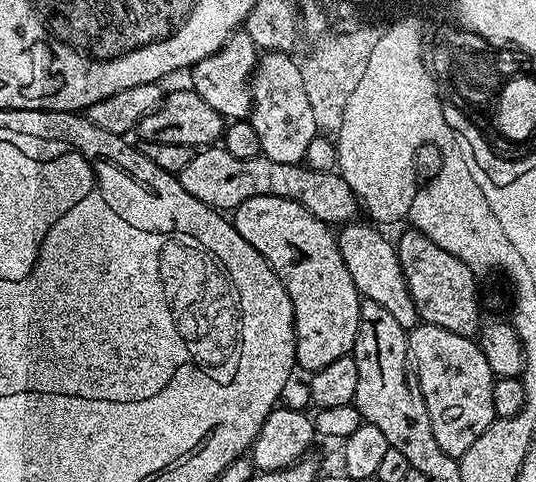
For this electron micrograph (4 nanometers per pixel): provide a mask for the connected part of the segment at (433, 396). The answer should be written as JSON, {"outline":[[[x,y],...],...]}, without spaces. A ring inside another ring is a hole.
{"outline":[[[419,322],[408,336],[409,354],[414,363],[418,362],[416,372],[427,405],[432,434],[444,453],[460,460],[496,418],[496,377],[492,369],[488,369],[488,361],[481,346],[469,335],[448,333],[448,329]]]}

